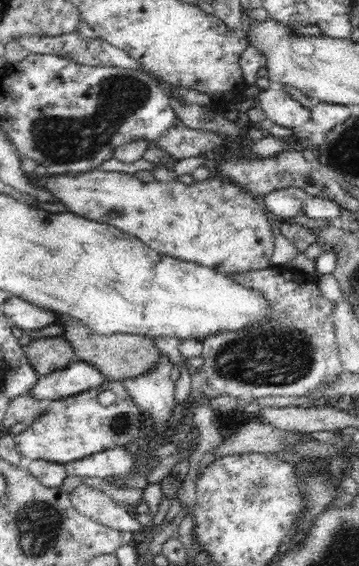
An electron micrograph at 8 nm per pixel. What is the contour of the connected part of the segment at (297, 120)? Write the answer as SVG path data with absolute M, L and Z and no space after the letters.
M280 86L262 90L257 106L264 112L265 118L293 131L299 130L311 119L311 111Z

